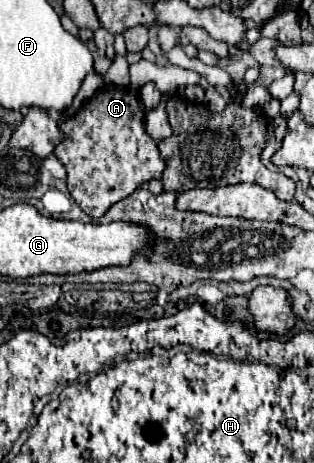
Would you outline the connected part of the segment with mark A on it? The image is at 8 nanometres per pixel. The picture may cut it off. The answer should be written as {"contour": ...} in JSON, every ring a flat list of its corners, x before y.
{"contour":[[104,85,94,97,90,97,74,117,62,121,60,129,64,131,64,141,54,149,54,155,64,163,68,171,68,191,80,209,90,217,102,217,114,203,126,199,136,189,152,179,162,179,166,161,160,157,156,141,144,129,144,105,128,87]]}

